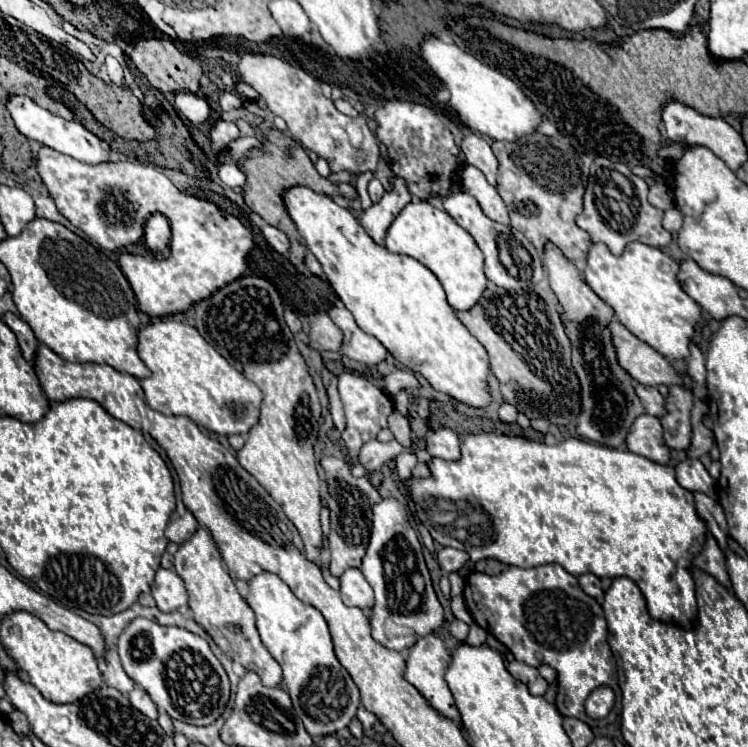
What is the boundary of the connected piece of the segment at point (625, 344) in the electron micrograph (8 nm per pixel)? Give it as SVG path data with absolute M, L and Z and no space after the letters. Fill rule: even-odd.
M618 320L610 322L610 334L614 340L618 364L622 364L622 368L636 382L646 386L680 384L680 376L670 366L670 362L646 342L638 340L632 332L628 332Z

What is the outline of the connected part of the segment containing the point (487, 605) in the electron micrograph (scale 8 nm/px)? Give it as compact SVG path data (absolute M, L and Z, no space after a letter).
M546 564L530 570L514 566L514 572L504 570L496 576L472 572L466 578L464 600L474 622L486 632L494 634L516 660L530 666L550 664L558 672L560 694L556 698L556 706L562 716L574 716L592 728L602 728L614 722L620 712L618 704L604 720L592 720L584 710L586 698L596 688L610 686L616 696L620 688L616 678L616 662L608 646L608 628L602 606L580 588L576 576L558 564Z

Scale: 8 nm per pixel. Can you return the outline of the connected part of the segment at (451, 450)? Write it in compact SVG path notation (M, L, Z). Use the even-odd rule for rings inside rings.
M450 428L440 430L426 430L426 450L430 456L442 458L442 460L458 460L460 448L458 448L458 434Z

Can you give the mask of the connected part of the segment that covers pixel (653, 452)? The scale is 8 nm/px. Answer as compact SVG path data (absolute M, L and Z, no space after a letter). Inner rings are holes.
M642 414L634 420L626 436L626 446L630 452L644 456L648 460L654 460L656 464L670 462L670 450L664 446L660 420L654 416Z

